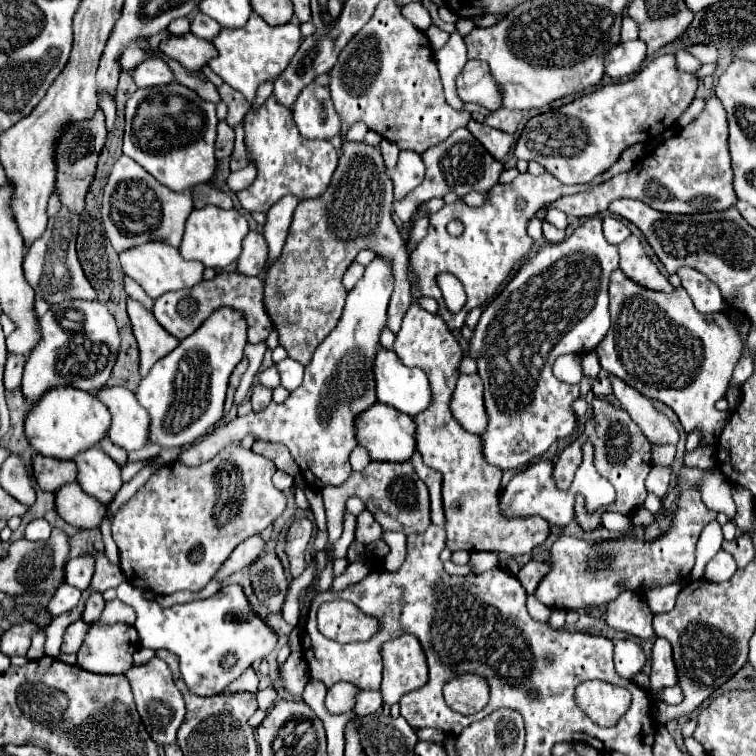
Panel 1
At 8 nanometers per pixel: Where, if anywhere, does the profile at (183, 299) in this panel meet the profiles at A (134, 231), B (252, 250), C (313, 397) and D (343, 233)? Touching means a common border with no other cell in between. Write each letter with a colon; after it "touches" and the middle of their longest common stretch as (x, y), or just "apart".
A: apart
B: touches (247, 274)
C: apart
D: touches (263, 304)

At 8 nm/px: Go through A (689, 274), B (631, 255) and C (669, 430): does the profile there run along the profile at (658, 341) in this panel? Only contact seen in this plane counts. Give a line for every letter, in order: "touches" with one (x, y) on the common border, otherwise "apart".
A: touches (694, 305)
B: touches (643, 286)
C: touches (631, 386)

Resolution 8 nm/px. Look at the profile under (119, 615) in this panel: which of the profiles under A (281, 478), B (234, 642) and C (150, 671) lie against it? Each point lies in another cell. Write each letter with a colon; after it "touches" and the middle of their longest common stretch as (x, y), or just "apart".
A: apart
B: touches (130, 606)
C: apart

